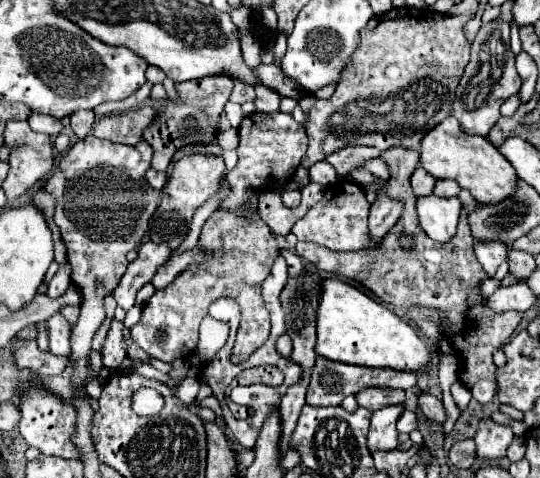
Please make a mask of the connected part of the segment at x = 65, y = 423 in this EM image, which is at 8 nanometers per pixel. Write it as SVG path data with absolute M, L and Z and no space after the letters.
M35 384L29 388L29 392L21 400L21 414L23 414L23 418L21 418L19 430L29 446L39 448L41 454L61 456L61 458L77 458L77 448L73 448L73 444L69 444L69 436L73 434L75 420L77 420L73 402L65 404L65 402L57 400L57 396L53 396L51 392L47 392L39 384Z

